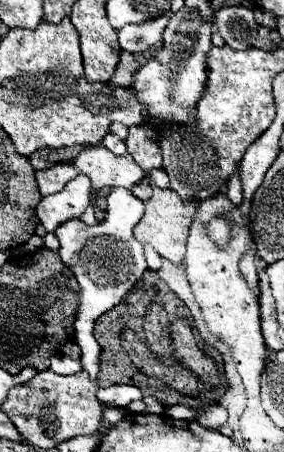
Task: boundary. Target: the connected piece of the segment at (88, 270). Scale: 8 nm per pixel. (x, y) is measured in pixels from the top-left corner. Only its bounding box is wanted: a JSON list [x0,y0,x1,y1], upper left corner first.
[55,187,147,381]

